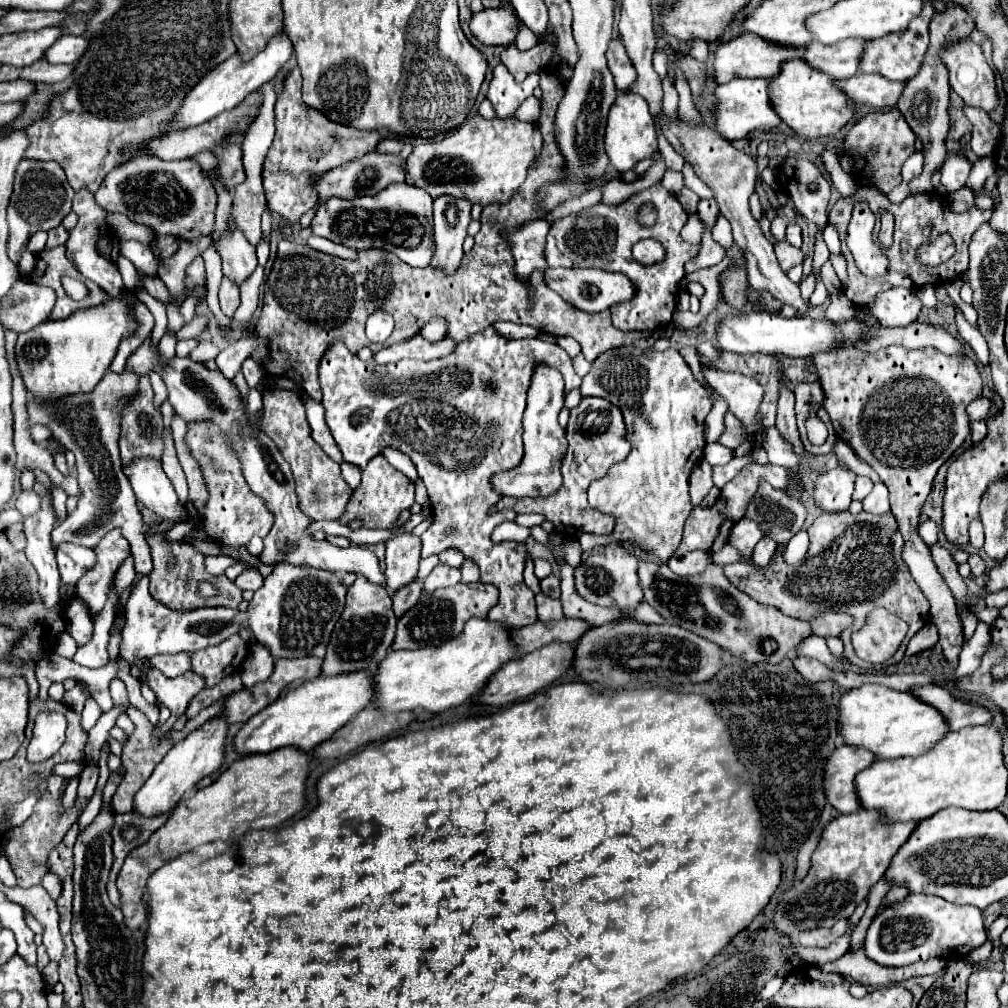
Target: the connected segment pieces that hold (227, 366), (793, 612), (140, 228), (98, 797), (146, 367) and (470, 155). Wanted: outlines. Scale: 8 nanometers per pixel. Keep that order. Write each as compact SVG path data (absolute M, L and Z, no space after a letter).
M248 336L248 338L240 338L236 344L224 348L224 350L216 356L216 364L218 364L220 372L224 372L224 376L228 376L228 380L232 380L234 374L240 370L242 362L244 362L246 358L250 358L252 352L254 352L258 346L268 348L268 338Z
M824 512L812 524L812 538L806 558L798 564L786 564L783 559L785 545L778 544L777 555L767 567L756 570L750 564L734 562L724 566L726 576L744 590L748 596L762 604L776 606L782 614L812 620L814 616L844 612L854 618L854 624L846 628L840 638L844 642L844 654L850 664L858 668L874 668L860 660L850 646L850 634L860 630L868 612L876 606L884 606L892 614L900 616L908 626L906 642L924 626L930 602L926 600L920 586L912 580L908 566L902 560L904 540L892 514L870 514L860 512L858 516L846 512Z
M108 214L108 224L120 240L138 240L144 246L150 246L154 238L154 232L146 224L132 222L128 216L122 214Z
M102 790L95 791L87 807L85 808L81 816L78 818L80 831L87 827L98 815L102 805L102 794Z
M142 344L130 358L126 368L132 368L132 372L140 372L140 376L144 376L150 370L158 372L158 352L148 344Z
M474 114L460 124L452 136L438 142L416 144L406 162L406 182L426 190L432 198L448 194L482 206L506 202L524 182L540 146L542 134L536 124L516 118L486 120L480 114Z

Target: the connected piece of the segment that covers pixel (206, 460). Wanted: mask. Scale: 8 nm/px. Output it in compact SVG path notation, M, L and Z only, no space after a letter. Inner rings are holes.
M188 424L186 442L190 446L192 456L196 456L202 468L210 492L206 504L206 518L204 518L204 528L208 536L220 542L222 546L230 546L230 548L246 546L252 536L265 538L272 528L272 514L266 510L264 501L254 496L252 490L248 488L240 470L240 462L236 462L236 456L232 456L220 428L212 428L210 424Z

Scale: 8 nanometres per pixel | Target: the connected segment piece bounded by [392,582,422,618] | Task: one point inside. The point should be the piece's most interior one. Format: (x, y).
(404, 600)

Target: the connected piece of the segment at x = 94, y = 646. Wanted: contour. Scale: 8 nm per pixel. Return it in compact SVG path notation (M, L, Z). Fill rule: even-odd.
M114 586L110 588L110 600L104 606L104 610L100 612L98 622L94 622L94 636L92 640L78 648L74 662L82 664L86 668L100 668L108 662L108 652L106 652L106 644L108 644L108 632L112 628L114 622L114 602L116 602L116 594L114 594Z

